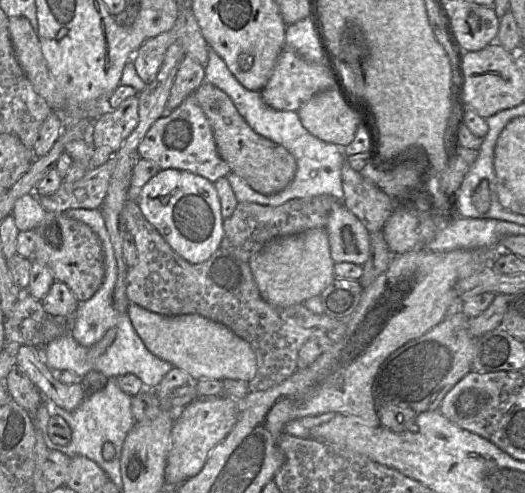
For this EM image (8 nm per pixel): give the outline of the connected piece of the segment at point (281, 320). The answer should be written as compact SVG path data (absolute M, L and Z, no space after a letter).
M127 200L122 215L126 231L134 237L137 263L128 268L127 297L147 310L166 316L200 314L226 325L236 335L248 341L257 358L257 372L248 381L249 392L267 390L290 377L298 368L298 353L302 345L313 335L327 333L346 320L315 314L304 303L279 307L268 303L261 295L252 275L249 262L242 261L229 251L219 248L208 260L191 264L178 255L164 240L158 230L145 218L137 202Z

